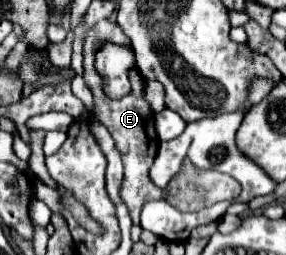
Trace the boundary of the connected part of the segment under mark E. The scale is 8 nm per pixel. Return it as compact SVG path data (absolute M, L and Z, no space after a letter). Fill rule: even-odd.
M111 21L97 23L87 33L87 39L85 39L85 45L83 45L83 55L85 55L83 79L85 79L87 87L91 89L91 93L93 93L93 115L109 129L109 133L115 139L117 149L121 151L123 165L125 165L125 179L123 179L123 187L121 187L121 197L123 197L123 201L129 209L129 215L131 215L133 223L137 225L143 203L149 201L149 199L161 199L163 197L163 191L159 187L155 187L149 179L149 167L153 165L153 159L155 159L157 147L159 147L157 133L155 133L155 127L153 127L153 111L149 109L149 103L143 97L145 95L145 85L143 85L143 77L139 75L137 69L133 69L133 73L129 73L131 93L121 97L121 99L105 97L105 91L101 89L101 77L97 77L97 71L93 69L93 61L95 61L95 55L99 51L97 43L123 43L123 39L125 39L125 33L121 29L113 29Z

